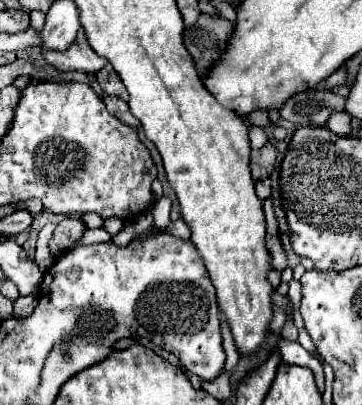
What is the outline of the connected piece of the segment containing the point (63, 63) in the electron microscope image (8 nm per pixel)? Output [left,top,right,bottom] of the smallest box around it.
[42,29,106,73]

